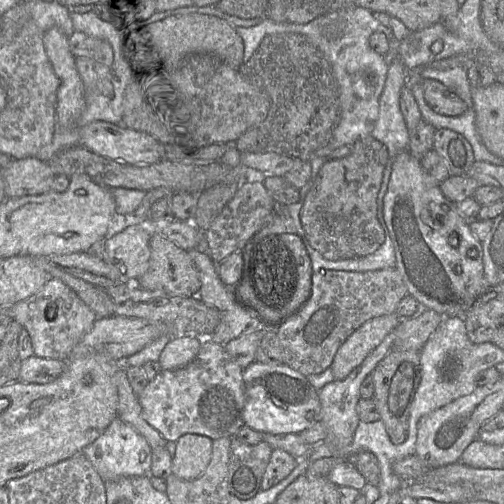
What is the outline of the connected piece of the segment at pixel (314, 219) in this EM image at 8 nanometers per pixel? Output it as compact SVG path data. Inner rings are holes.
M369 135L354 143L348 156L330 160L322 166L314 186L307 194L301 220L311 246L325 259L336 261L366 257L376 252L384 243L384 229L377 217L377 196L388 161L386 146Z

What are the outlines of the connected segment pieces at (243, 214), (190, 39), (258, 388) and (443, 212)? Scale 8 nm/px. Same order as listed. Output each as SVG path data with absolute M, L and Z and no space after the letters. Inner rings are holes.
M262 180L242 182L234 197L224 206L210 227L203 231L210 257L219 263L235 252L241 252L247 242L271 219L277 204Z
M191 13L159 20L130 36L122 44L122 54L127 63L143 75L152 75L158 68L196 53L215 55L233 68L240 69L244 43L235 28L225 20L212 15Z
M257 361L243 369L246 401L244 426L260 433L298 434L321 420L318 391L308 378L286 364L263 364Z
M409 150L399 152L392 161L388 190L383 199L383 218L394 245L395 267L408 294L424 308L434 310L442 317L463 316L486 291L482 242L472 233L469 222L460 214L456 203L443 195L440 184L423 169L420 160Z

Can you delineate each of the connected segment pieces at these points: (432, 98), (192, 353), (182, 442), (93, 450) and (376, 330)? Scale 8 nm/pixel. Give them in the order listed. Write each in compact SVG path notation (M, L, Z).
M422 80L424 97L430 107L437 113L446 116L460 116L467 110L467 104L443 83Z
M173 336L160 354L162 370L176 370L189 364L197 355L202 338L196 336Z
M185 434L176 441L171 471L182 480L193 480L207 468L212 455L212 442L207 436Z
M117 416L104 432L83 448L82 454L91 462L104 481L127 476L149 475L152 449L147 440Z
M398 314L374 317L354 331L340 346L331 364L335 380L345 379L401 322Z

